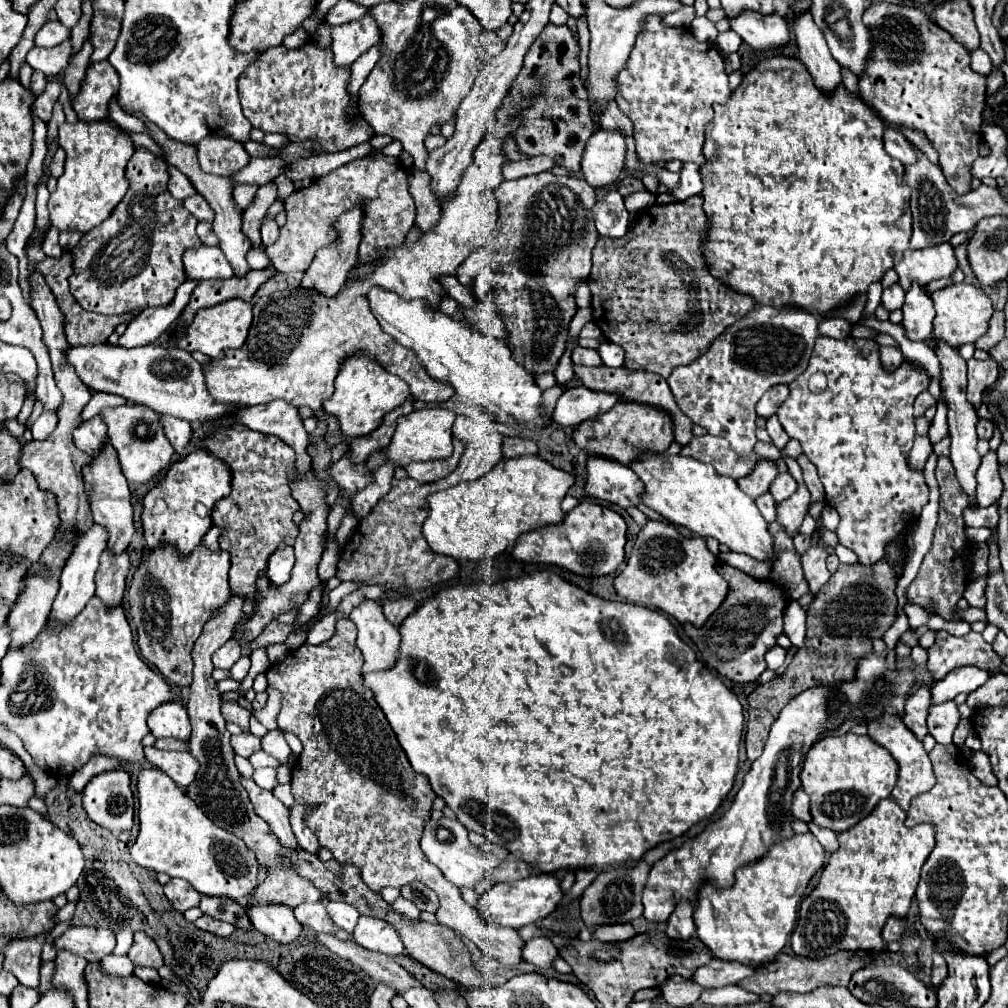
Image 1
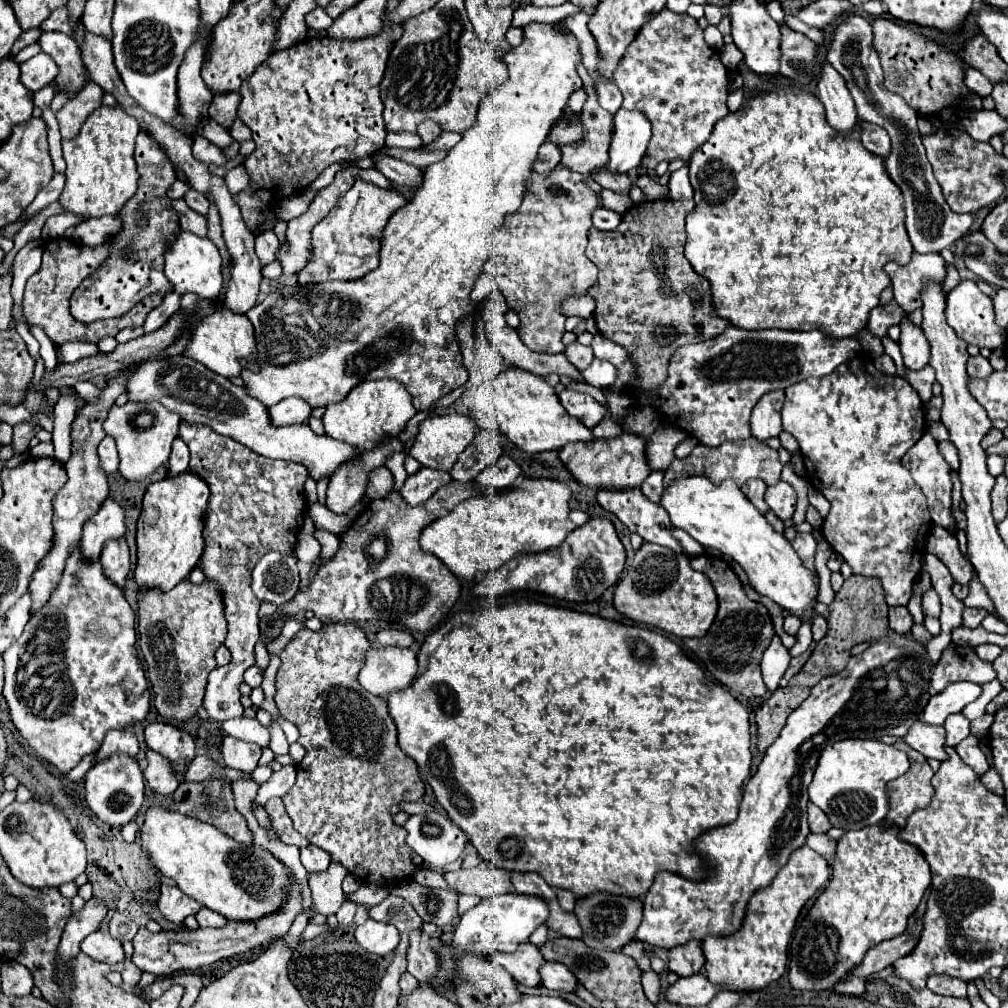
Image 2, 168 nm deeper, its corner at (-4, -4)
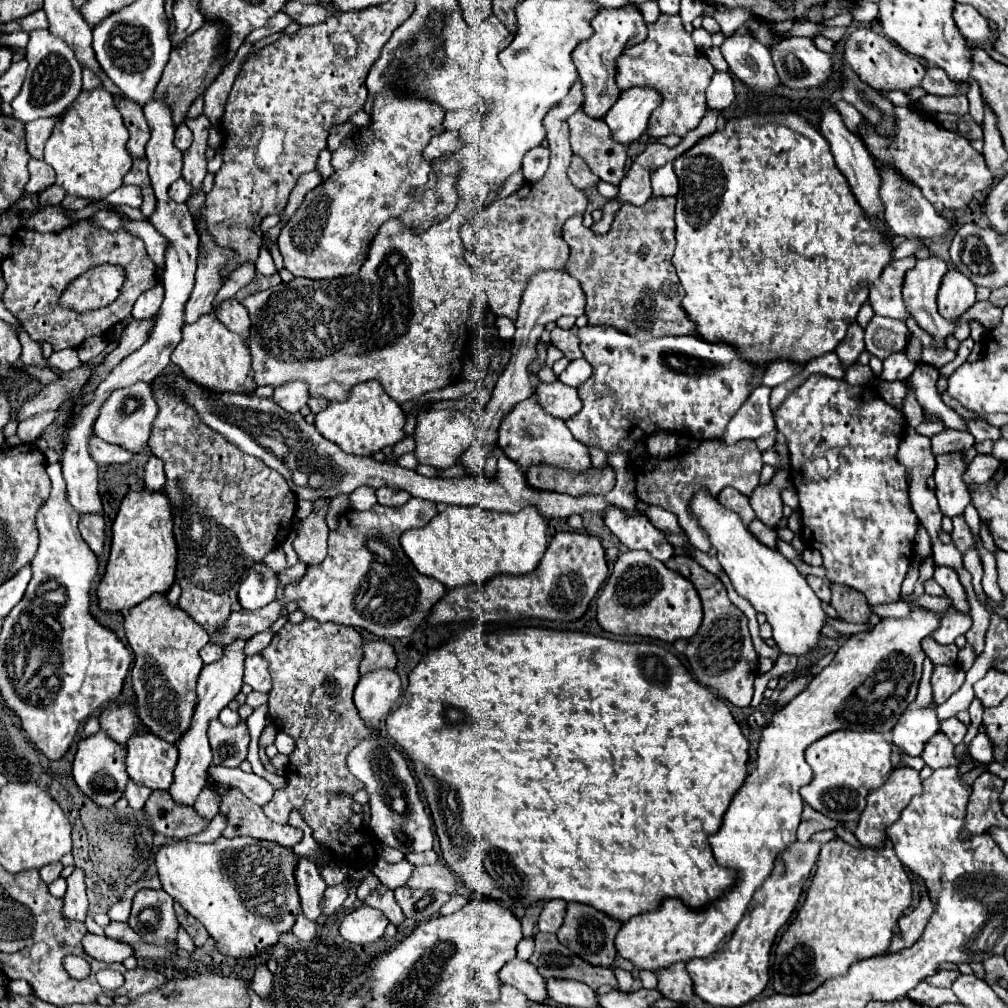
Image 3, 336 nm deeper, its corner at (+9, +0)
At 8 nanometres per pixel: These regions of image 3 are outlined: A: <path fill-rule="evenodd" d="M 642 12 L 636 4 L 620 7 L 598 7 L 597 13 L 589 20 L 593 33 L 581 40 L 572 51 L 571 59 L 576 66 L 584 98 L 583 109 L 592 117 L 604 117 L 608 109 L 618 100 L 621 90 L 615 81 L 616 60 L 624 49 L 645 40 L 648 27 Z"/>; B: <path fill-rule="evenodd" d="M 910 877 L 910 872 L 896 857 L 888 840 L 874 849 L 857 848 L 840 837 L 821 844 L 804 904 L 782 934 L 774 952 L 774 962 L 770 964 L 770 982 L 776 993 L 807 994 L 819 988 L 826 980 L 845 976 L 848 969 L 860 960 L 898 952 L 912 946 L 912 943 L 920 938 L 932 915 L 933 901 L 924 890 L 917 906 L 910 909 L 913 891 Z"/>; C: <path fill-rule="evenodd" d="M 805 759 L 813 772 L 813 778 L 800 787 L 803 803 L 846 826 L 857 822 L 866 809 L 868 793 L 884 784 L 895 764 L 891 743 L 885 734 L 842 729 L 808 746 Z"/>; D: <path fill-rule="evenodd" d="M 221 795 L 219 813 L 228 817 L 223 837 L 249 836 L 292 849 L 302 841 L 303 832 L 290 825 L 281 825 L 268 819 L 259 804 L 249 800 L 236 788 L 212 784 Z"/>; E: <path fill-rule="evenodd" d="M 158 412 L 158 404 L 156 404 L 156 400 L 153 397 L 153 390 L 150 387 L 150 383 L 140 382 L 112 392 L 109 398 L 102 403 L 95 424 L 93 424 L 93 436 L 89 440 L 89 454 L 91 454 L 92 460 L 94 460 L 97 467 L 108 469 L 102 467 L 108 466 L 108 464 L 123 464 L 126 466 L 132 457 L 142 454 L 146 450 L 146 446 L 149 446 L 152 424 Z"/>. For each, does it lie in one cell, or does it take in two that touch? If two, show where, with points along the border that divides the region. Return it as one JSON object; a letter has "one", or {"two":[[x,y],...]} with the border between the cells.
{"A":"one","B":{"two":[[910,909],[897,920],[896,931],[887,945],[886,952]]},"C":"one","D":"one","E":{"two":[[93,435],[95,434],[110,443],[121,446],[131,457]]}}

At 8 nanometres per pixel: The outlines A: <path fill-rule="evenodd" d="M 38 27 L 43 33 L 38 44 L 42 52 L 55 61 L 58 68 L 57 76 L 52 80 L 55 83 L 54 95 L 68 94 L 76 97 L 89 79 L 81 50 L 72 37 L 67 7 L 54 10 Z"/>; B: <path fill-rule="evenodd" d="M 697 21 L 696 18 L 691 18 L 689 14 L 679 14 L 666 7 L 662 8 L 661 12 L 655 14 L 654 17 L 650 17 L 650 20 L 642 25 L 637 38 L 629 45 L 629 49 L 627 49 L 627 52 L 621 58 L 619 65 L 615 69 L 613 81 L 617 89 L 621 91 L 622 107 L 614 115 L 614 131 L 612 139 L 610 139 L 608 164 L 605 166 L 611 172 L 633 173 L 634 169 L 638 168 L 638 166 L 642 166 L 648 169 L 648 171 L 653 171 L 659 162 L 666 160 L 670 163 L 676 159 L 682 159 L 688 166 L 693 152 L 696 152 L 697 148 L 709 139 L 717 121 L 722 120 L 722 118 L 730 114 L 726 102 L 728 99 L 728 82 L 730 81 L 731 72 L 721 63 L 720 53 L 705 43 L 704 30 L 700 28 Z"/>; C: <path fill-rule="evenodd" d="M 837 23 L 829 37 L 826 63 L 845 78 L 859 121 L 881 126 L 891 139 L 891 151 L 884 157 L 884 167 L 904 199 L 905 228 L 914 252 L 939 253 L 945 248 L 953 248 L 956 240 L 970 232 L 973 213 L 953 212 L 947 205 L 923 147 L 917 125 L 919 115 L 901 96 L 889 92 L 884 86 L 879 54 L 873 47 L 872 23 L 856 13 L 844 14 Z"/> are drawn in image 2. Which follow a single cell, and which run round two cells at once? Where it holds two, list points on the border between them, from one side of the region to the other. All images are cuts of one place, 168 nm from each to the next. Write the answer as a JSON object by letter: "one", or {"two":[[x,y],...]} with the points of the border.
{"A":{"two":[[42,32],[56,30],[71,35]]},"B":{"two":[[622,107],[641,111],[651,125],[651,135],[644,156],[640,160],[640,165]]},"C":"one"}

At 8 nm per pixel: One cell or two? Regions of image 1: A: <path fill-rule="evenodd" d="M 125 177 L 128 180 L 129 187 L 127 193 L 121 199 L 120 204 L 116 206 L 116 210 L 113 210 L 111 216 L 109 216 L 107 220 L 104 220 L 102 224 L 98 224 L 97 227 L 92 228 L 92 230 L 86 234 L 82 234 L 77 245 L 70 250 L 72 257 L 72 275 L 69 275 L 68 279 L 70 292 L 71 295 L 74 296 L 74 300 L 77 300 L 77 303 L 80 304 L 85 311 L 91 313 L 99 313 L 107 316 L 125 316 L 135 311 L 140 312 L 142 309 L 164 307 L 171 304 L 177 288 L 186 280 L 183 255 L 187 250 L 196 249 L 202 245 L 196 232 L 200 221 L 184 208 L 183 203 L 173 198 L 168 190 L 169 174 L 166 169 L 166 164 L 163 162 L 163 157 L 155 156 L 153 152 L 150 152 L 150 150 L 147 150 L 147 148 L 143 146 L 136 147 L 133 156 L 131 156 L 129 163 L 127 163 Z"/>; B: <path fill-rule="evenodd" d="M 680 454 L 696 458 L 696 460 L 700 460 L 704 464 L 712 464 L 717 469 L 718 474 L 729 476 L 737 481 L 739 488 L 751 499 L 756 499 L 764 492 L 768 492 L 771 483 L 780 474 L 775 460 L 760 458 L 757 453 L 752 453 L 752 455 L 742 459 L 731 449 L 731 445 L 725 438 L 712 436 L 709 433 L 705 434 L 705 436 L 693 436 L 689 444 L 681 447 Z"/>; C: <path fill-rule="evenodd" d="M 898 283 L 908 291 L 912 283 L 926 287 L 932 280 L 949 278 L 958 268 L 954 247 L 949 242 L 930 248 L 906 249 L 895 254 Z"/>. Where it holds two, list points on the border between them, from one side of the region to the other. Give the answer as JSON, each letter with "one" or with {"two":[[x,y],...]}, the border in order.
{"A":"one","B":{"two":[[761,458],[754,464],[750,472],[736,480]]},"C":"one"}

